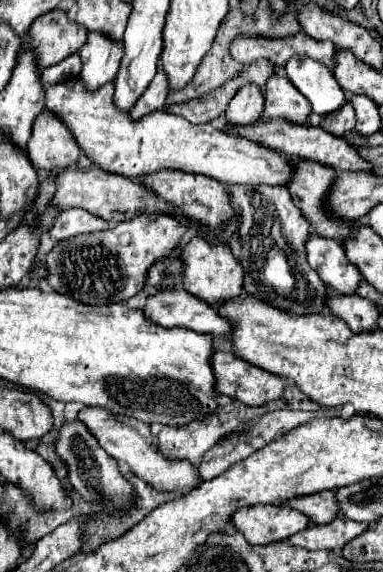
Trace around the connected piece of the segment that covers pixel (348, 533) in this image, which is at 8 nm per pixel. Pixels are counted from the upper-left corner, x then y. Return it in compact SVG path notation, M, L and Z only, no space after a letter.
M335 517L331 523L323 525L309 525L307 529L291 535L287 541L293 547L303 547L309 551L315 549L341 549L345 547L353 537L357 537L361 531L365 531L367 523L351 521L341 517Z

